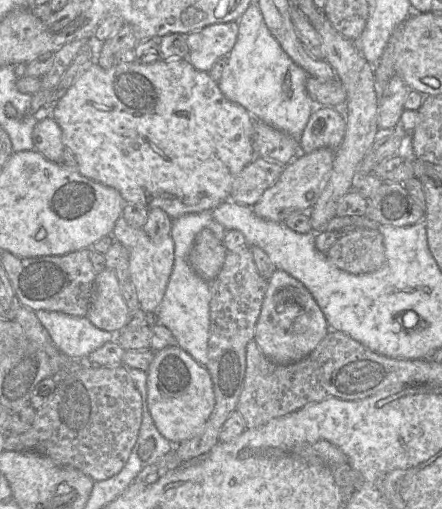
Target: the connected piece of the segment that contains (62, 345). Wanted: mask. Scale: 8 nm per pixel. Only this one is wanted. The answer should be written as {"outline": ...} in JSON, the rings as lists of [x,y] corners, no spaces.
{"outline":[[[47,310],[35,313],[56,347],[71,358],[87,359],[94,350],[116,340],[119,333],[99,329],[87,317]]]}

